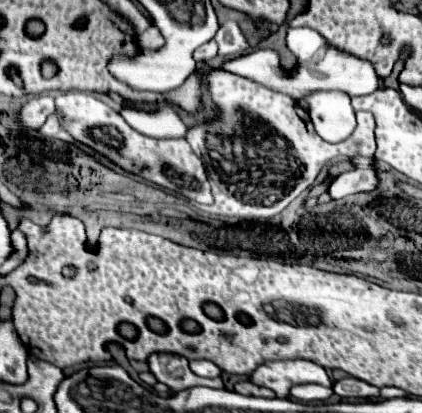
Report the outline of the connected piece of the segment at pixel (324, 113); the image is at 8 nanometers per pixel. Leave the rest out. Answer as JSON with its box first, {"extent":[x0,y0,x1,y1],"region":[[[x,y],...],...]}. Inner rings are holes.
{"extent":[305,92,355,142],"region":[[[319,92],[305,98],[315,132],[325,142],[343,142],[355,128],[355,112],[351,98],[343,92]]]}

